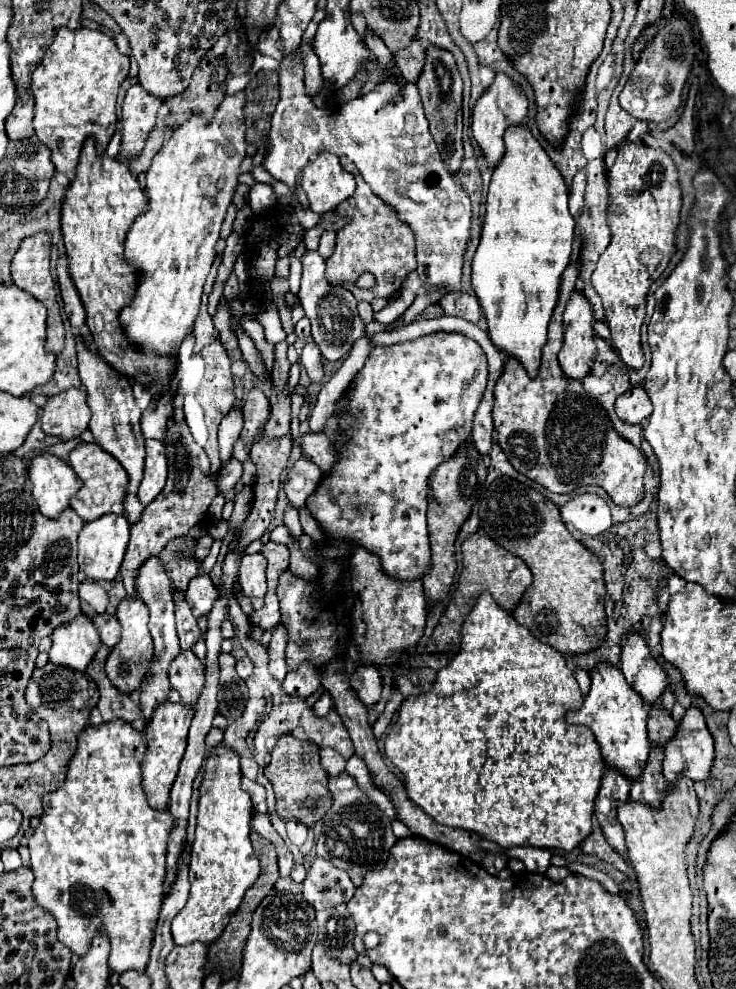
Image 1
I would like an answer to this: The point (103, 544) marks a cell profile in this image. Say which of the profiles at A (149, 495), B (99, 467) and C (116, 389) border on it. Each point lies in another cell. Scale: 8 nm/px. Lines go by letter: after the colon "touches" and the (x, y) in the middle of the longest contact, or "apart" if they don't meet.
A: apart
B: touches (102, 516)
C: touches (127, 519)

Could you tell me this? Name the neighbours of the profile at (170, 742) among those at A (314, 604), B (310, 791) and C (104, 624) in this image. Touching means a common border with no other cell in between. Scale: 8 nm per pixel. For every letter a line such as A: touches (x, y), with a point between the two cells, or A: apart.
A: apart
B: apart
C: apart

